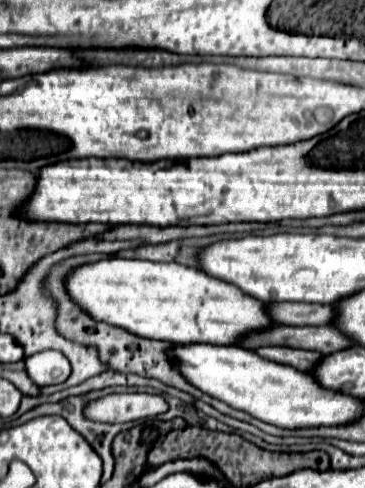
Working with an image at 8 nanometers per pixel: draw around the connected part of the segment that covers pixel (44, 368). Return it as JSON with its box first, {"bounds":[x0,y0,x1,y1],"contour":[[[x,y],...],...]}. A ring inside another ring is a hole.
{"bounds":[25,351,71,387],"contour":[[[41,351],[25,359],[25,369],[29,379],[43,387],[53,383],[63,383],[69,377],[71,365],[67,357],[59,351]]]}

